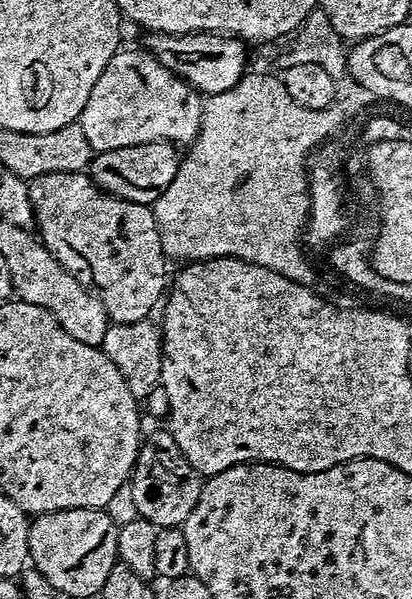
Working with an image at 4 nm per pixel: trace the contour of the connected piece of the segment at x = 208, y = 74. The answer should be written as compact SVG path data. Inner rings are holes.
M159 32L149 33L145 37L145 51L160 62L172 74L186 81L192 88L197 88L199 93L209 94L223 92L232 86L247 71L246 51L247 45L235 36L218 36L215 32L193 32L183 36L169 36Z

